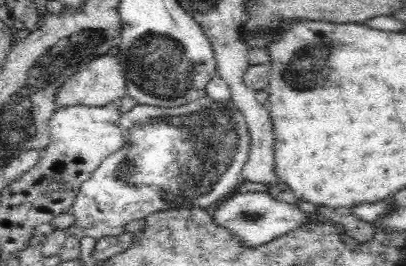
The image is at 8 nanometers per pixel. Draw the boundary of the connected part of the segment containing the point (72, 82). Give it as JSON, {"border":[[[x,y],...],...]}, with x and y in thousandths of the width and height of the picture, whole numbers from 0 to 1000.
{"border":[[[259,203],[212,248],[197,252],[195,267],[180,274],[170,297],[160,297],[135,342],[131,391],[145,406],[185,391],[204,391],[214,402],[254,402],[256,391],[273,387],[273,380],[293,380],[308,357],[313,357],[308,293],[291,211]]]}

